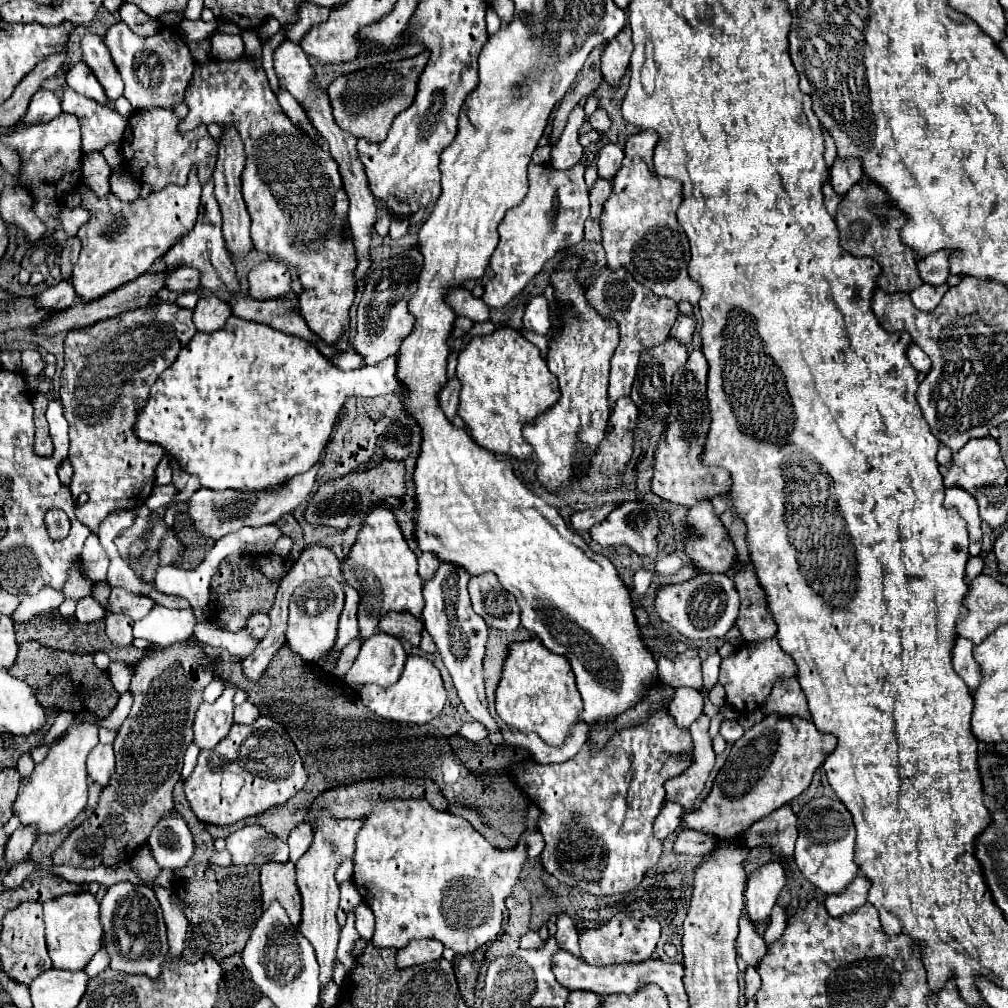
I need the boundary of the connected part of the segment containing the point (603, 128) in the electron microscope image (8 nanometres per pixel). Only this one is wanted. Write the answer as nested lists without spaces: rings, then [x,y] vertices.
[[[597,108],[595,112],[593,112],[593,116],[589,118],[589,122],[591,122],[591,126],[597,130],[597,132],[607,132],[609,130],[609,126],[611,126],[611,118],[609,118],[609,114],[603,110],[603,108]]]

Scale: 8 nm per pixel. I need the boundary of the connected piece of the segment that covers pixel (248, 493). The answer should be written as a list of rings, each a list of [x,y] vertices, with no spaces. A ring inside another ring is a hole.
[[[325,452],[321,454],[319,462],[309,468],[303,474],[297,474],[293,478],[289,478],[285,484],[271,488],[271,490],[245,490],[245,492],[237,492],[237,490],[211,490],[211,488],[199,488],[191,498],[189,498],[189,516],[195,524],[195,528],[203,534],[209,536],[213,540],[219,540],[225,534],[237,532],[241,526],[263,526],[263,524],[273,524],[277,522],[283,514],[293,512],[297,506],[301,506],[311,494],[313,494],[313,484],[315,484],[315,476],[317,470],[323,462]]]

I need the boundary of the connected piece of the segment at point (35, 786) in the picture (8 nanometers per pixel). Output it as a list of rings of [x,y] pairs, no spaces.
[[[77,720],[73,722],[65,738],[49,750],[43,764],[37,764],[33,774],[21,780],[19,796],[13,804],[13,816],[19,818],[21,826],[35,826],[35,834],[37,838],[41,838],[43,834],[61,832],[69,822],[75,820],[75,816],[87,804],[89,780],[85,772],[85,758],[91,752],[91,748],[97,746],[97,742],[97,726],[77,726]]]

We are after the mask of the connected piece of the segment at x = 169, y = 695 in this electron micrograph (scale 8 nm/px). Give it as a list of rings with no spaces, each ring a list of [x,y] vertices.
[[[191,640],[165,650],[149,648],[137,662],[131,680],[133,708],[113,742],[117,770],[109,788],[103,788],[93,816],[71,832],[57,854],[53,854],[57,866],[115,866],[127,858],[125,844],[131,844],[133,856],[147,842],[161,814],[173,808],[171,792],[181,778],[183,754],[193,740],[193,718],[203,702],[203,688],[213,680],[213,666],[215,660]]]

